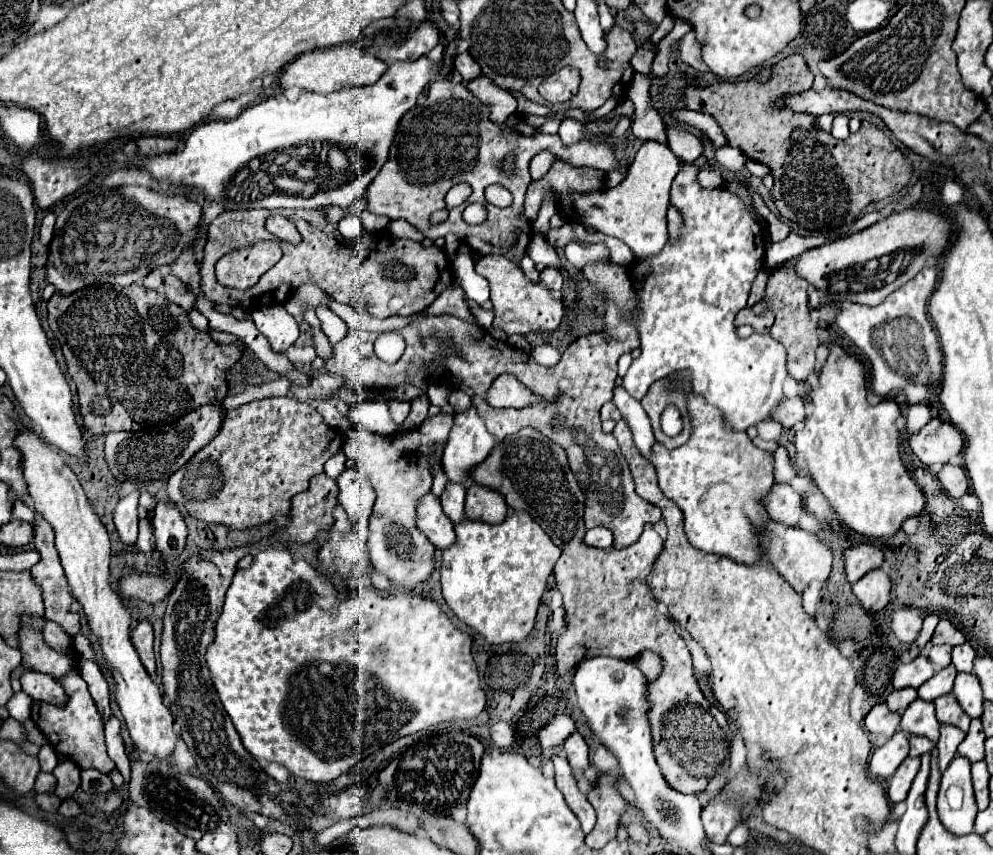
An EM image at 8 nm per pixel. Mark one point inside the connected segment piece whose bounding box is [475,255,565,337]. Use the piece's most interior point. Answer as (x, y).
(521, 307)

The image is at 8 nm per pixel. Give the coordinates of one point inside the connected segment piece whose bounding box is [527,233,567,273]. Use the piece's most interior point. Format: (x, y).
(540, 251)

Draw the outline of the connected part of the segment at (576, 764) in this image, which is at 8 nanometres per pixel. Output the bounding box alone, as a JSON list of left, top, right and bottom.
[563,731,589,771]

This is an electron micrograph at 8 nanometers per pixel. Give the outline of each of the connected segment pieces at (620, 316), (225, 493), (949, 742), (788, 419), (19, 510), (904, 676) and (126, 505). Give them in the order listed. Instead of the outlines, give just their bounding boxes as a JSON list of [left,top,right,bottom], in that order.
[[325,263,661,547],[167,397,343,529],[937,723,965,771],[773,397,805,427],[13,501,33,523],[893,655,935,689],[115,491,139,545]]

